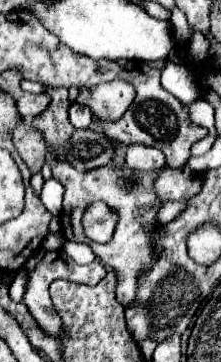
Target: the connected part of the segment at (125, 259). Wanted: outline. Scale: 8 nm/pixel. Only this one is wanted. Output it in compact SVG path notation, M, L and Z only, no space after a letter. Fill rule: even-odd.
M50 151L46 155L46 163L52 167L52 175L66 187L64 209L62 209L62 233L64 233L64 237L70 241L90 245L92 251L96 253L96 257L100 259L100 263L114 269L114 273L118 273L118 279L120 279L118 287L116 287L118 301L122 305L132 303L134 295L136 295L136 287L138 287L136 283L138 283L138 275L140 275L142 267L150 267L150 263L154 263L154 257L152 257L154 251L152 251L150 239L158 227L148 227L148 225L154 221L156 211L162 205L162 201L152 191L152 183L160 171L142 173L142 171L134 171L130 167L118 169L114 165L106 165L106 167L98 167L90 173L82 173L82 171L76 171L66 161L58 161L56 155L52 155ZM94 201L110 203L110 207L120 215L116 235L112 237L110 243L94 243L84 235L82 215L84 215L86 207Z

